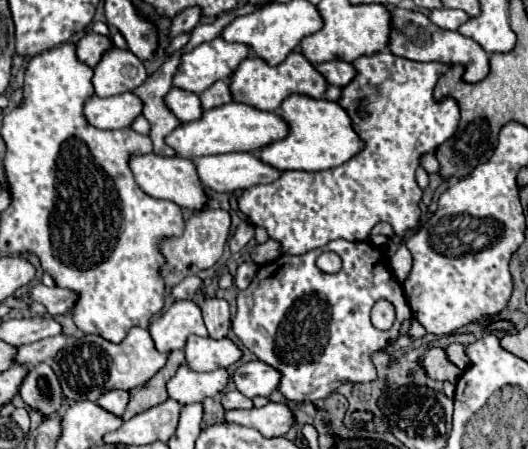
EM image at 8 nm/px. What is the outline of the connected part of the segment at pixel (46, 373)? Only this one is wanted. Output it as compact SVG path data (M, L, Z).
M44 362L30 368L20 386L20 396L28 408L36 410L44 418L58 412L64 398L54 370Z

